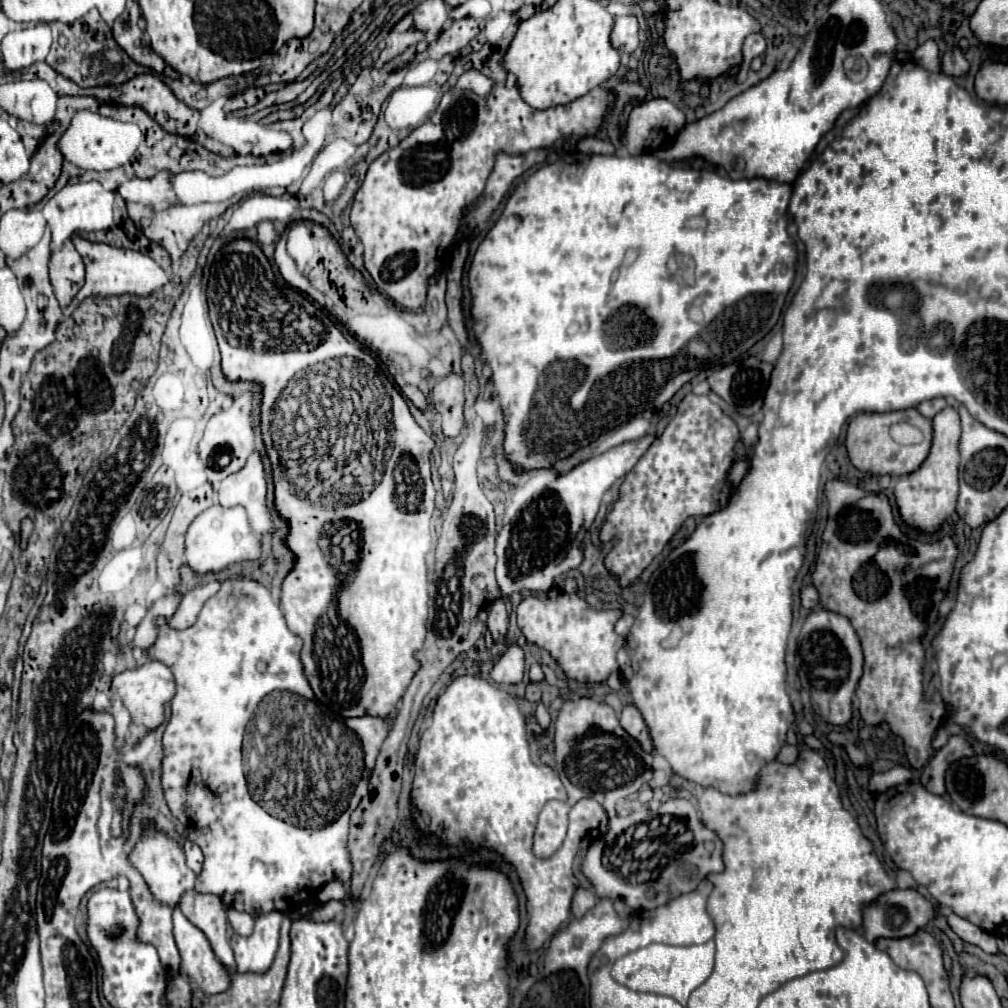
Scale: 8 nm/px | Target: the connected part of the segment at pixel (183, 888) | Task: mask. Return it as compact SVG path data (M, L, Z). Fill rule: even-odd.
M145 820L143 834L127 858L141 872L151 894L157 898L157 902L161 902L165 906L177 906L181 900L181 894L185 894L187 890L193 890L193 886L195 886L197 876L193 870L187 868L183 848L169 834L155 830L153 820Z

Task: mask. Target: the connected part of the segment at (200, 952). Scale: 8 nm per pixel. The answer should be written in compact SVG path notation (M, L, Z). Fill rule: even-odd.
M179 908L173 912L173 936L183 958L183 970L193 976L205 994L219 994L231 986L231 972L215 956L207 936L193 926Z

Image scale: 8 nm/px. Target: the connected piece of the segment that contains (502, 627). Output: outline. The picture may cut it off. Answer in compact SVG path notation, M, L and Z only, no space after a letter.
M503 598L493 602L491 612L489 612L489 620L487 620L487 628L491 632L493 642L501 642L505 638L505 634L509 630L509 612L507 612Z

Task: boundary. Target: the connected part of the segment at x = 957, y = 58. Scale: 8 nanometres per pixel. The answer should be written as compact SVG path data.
M959 48L955 50L949 50L943 54L941 58L941 70L949 76L955 76L955 78L961 78L961 76L967 76L969 72L969 62L965 60L963 52Z

